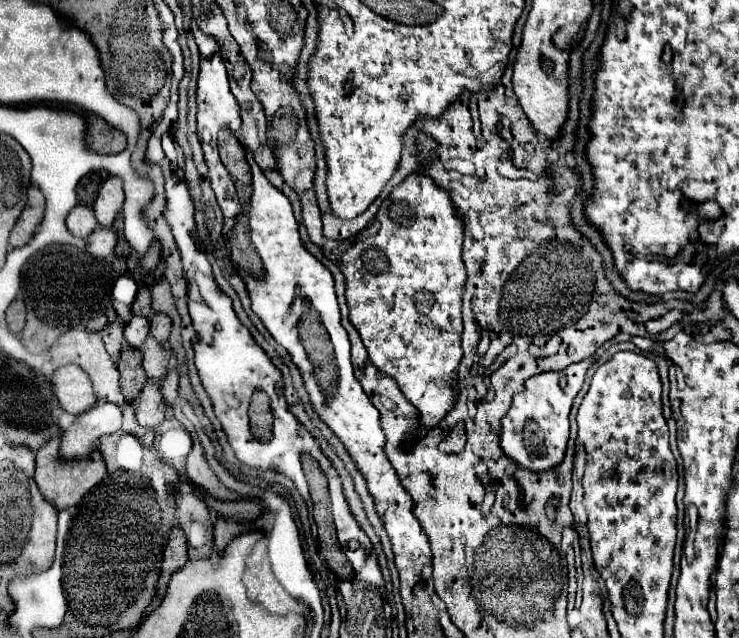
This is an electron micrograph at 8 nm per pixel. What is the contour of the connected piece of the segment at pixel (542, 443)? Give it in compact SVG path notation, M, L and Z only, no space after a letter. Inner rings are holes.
M592 357L572 363L564 371L548 371L526 379L524 391L514 395L514 401L502 419L502 449L504 453L516 461L520 467L542 473L558 467L564 461L570 423L568 415L574 403L574 397L582 389L588 367L592 365Z

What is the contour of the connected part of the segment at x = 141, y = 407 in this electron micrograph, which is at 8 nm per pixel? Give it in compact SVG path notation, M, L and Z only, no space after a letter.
M148 381L144 385L144 389L140 391L140 399L134 403L134 415L136 421L148 429L154 429L156 425L160 425L166 419L168 407L160 395L160 387L158 383Z

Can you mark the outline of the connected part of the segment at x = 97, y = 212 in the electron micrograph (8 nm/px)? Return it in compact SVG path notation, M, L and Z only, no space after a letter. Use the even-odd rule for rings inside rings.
M110 177L100 187L100 193L94 201L94 217L96 217L98 225L112 227L116 215L122 211L122 203L124 203L122 181L118 177Z

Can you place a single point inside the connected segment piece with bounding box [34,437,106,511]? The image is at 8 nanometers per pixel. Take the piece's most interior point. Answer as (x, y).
(63, 484)

